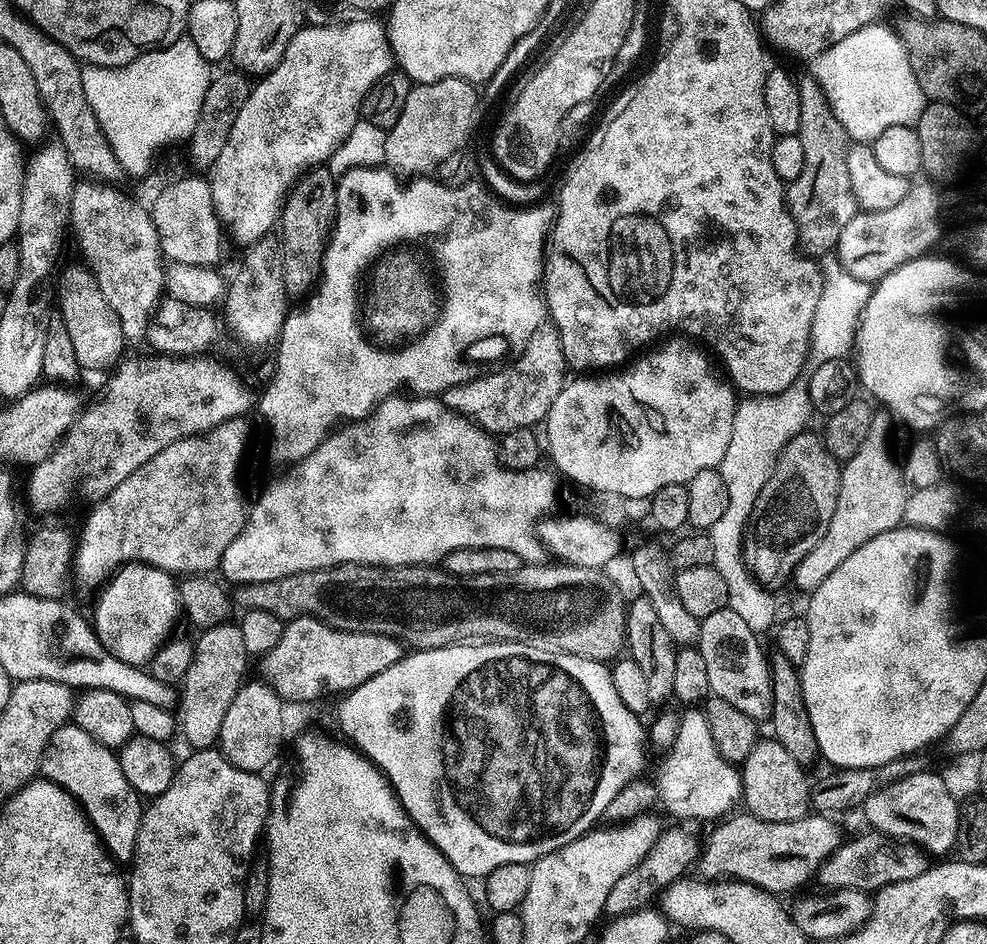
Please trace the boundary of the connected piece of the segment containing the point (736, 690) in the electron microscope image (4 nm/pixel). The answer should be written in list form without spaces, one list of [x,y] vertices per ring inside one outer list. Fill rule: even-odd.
[[[727,606],[700,621],[698,647],[706,662],[711,695],[730,702],[730,706],[742,710],[752,720],[763,722],[772,715],[772,669],[759,642],[745,620]]]

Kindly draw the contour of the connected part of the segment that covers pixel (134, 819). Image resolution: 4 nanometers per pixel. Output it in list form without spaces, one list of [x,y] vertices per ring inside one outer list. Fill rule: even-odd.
[[[75,722],[60,725],[50,738],[40,760],[39,775],[62,786],[84,809],[88,820],[96,828],[108,855],[117,862],[131,861],[136,852],[138,826],[144,817],[145,805],[139,792],[133,792],[126,774],[122,774],[120,757],[111,748],[105,748]]]

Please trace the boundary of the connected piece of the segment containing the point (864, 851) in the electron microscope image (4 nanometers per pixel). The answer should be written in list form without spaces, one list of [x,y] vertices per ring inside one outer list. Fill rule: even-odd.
[[[876,834],[871,835],[856,836],[853,840],[845,839],[840,848],[834,850],[830,858],[826,858],[818,873],[821,889],[853,888],[859,892],[875,894],[894,882],[910,882],[910,878],[918,878],[918,874],[922,874],[929,868],[929,853],[925,852],[919,844],[895,838],[884,842],[888,844],[880,844],[881,837]]]

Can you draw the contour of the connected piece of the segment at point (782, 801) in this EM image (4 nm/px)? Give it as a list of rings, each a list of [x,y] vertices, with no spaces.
[[[771,738],[757,739],[750,754],[745,758],[740,773],[742,804],[759,820],[766,822],[794,822],[810,812],[810,785],[804,777],[805,765],[794,758],[778,741]]]

